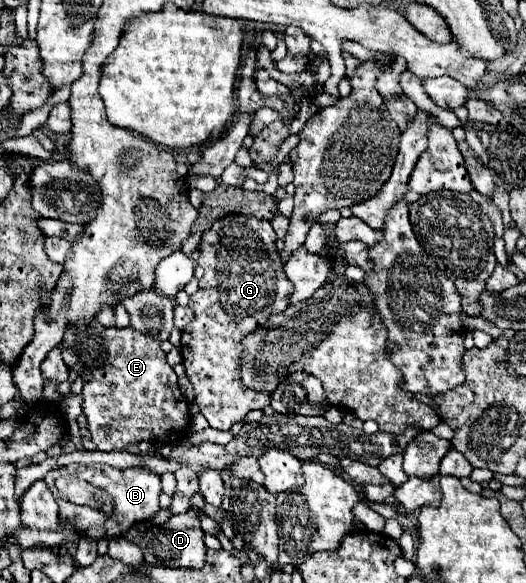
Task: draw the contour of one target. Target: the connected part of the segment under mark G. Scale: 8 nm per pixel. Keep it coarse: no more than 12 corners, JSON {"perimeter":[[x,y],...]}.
{"perimeter":[[270,222],[204,230],[180,354],[200,414],[230,430],[266,392],[240,340],[292,294]]}

